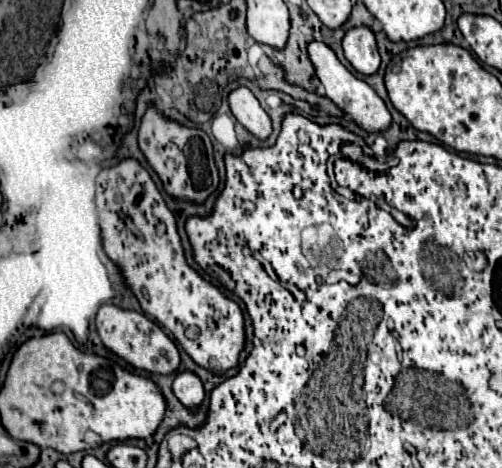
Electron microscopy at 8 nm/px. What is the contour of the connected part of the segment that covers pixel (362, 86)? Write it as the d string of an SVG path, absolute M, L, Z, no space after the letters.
M312 40L312 42L308 44L308 58L310 58L312 66L314 66L316 78L318 78L318 80L322 82L322 86L324 86L324 94L326 94L332 102L336 102L344 112L348 112L360 128L364 128L364 130L368 130L368 132L380 132L380 130L386 130L386 128L390 126L390 120L392 120L392 118L390 118L390 112L388 112L386 104L382 102L382 98L380 98L380 96L374 92L374 88L370 88L364 80L356 78L356 76L338 60L338 56L334 54L334 50L332 50L328 44L318 42L318 40Z

